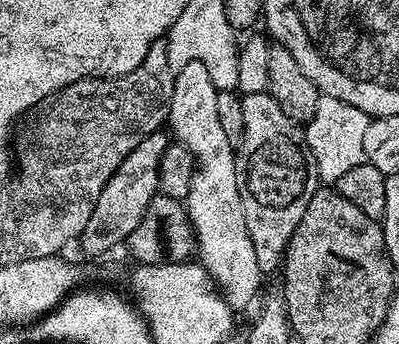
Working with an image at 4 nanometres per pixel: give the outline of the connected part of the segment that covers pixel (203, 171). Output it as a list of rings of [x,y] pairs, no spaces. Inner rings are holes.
[[[184,64],[174,76],[168,130],[170,126],[173,141],[188,148],[194,157],[196,173],[184,205],[194,229],[197,261],[210,273],[229,306],[241,312],[257,296],[264,275],[260,264],[256,264],[256,252],[252,249],[252,238],[248,236],[240,188],[236,184],[236,146],[224,136],[216,112],[218,92],[204,64]]]

